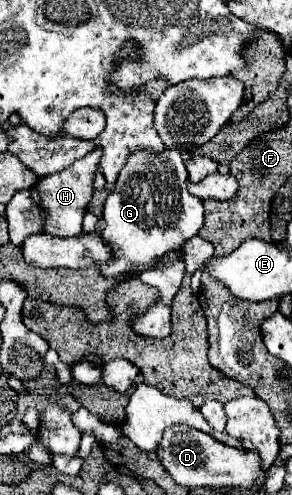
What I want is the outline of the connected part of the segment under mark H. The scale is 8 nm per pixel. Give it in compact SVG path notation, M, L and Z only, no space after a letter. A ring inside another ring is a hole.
M95 148L91 154L69 166L69 170L61 170L57 174L45 176L31 188L31 198L35 206L41 206L41 210L45 212L45 224L43 224L45 234L69 238L81 232L81 222L93 194L93 172L99 168L99 158L101 158L101 150Z

